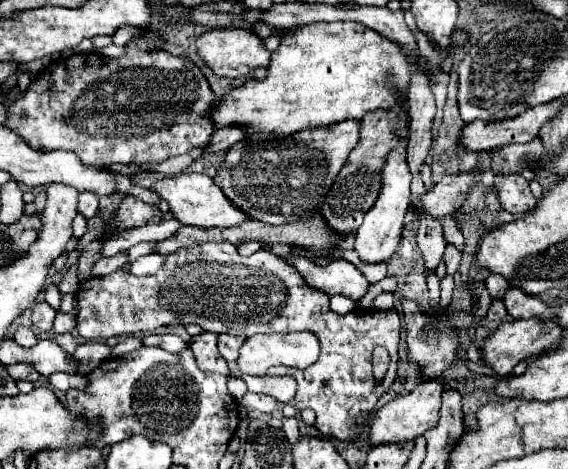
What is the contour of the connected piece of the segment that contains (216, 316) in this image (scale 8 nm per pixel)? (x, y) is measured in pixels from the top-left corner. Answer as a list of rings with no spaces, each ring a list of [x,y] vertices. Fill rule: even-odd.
[[[202,243],[202,245],[190,245],[190,247],[184,247],[184,249],[178,249],[174,253],[168,255],[168,259],[164,261],[164,265],[160,267],[158,273],[150,275],[150,277],[134,277],[130,275],[128,271],[124,269],[118,269],[106,277],[94,277],[94,279],[88,279],[84,283],[80,283],[80,291],[76,295],[78,299],[78,333],[86,339],[106,339],[106,337],[116,337],[116,335],[142,335],[142,333],[150,333],[154,331],[156,327],[162,327],[162,325],[188,325],[188,323],[196,323],[200,325],[204,331],[214,331],[214,333],[232,333],[232,335],[242,335],[242,337],[250,337],[250,335],[256,335],[256,333],[290,333],[290,331],[312,331],[314,335],[318,335],[320,339],[320,345],[322,345],[322,351],[320,351],[320,357],[316,361],[316,365],[310,365],[308,369],[304,371],[290,371],[288,367],[278,367],[278,371],[272,371],[272,375],[292,375],[296,381],[298,381],[298,391],[296,391],[296,397],[294,397],[294,405],[298,409],[304,409],[304,407],[310,407],[314,409],[316,413],[316,429],[322,433],[322,435],[328,435],[328,437],[334,437],[338,441],[348,441],[352,439],[360,425],[366,421],[366,417],[370,415],[370,411],[374,411],[376,407],[376,401],[382,397],[382,393],[386,389],[390,389],[394,377],[396,377],[396,363],[398,363],[398,341],[400,341],[400,317],[396,313],[396,309],[388,309],[388,311],[374,311],[374,309],[368,309],[367,313],[350,312],[346,315],[338,315],[334,311],[330,311],[330,297],[322,291],[316,291],[316,289],[310,289],[300,273],[296,271],[296,268],[290,266],[284,259],[274,255],[270,249],[260,249],[258,253],[250,255],[250,257],[240,257],[236,247],[232,243]],[[374,347],[386,347],[392,355],[392,363],[390,363],[390,369],[386,373],[386,377],[382,379],[380,385],[374,383],[374,375],[372,375],[372,351]]]

